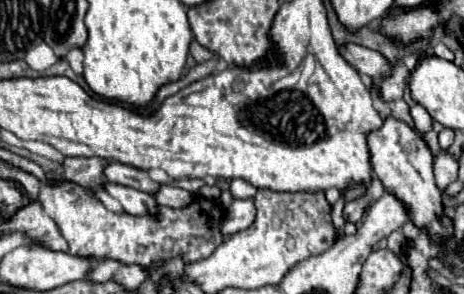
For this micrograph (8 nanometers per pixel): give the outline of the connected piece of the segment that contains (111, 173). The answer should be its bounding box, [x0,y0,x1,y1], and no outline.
[104,163,160,193]

